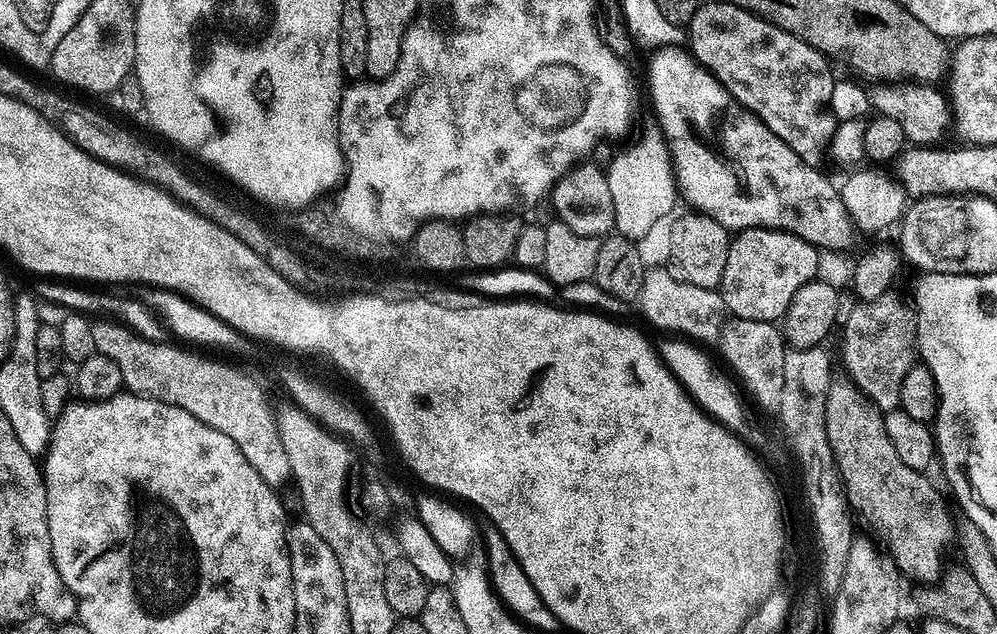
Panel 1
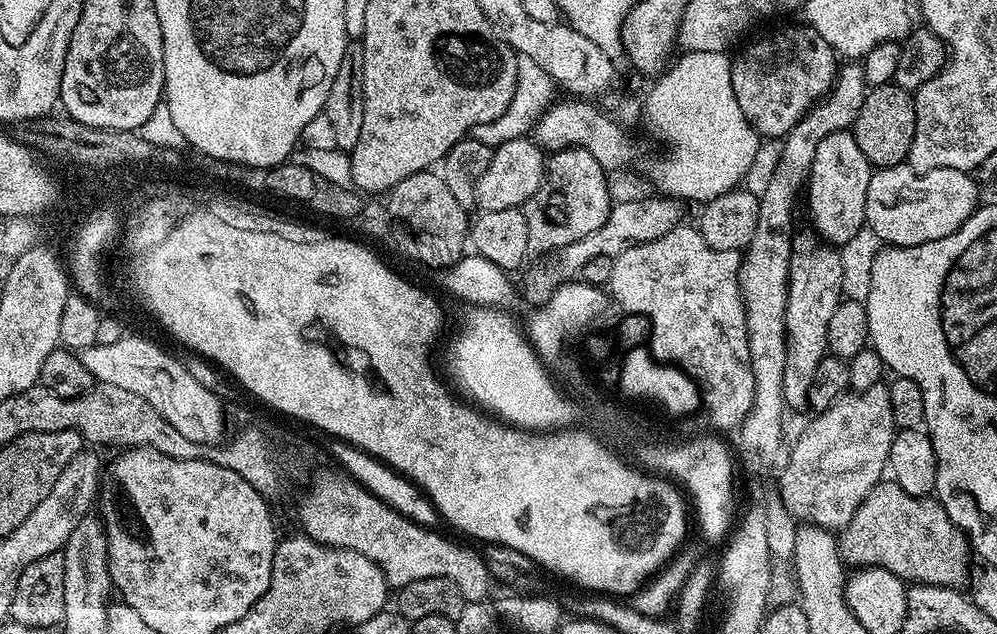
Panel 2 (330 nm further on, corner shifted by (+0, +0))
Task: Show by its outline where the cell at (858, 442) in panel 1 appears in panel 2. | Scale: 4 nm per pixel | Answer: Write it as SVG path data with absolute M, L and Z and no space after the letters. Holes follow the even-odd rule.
M881 482L875 484L866 494L862 506L850 518L850 522L842 529L838 536L840 559L845 565L859 566L861 568L885 568L890 570L899 580L912 584L933 584L942 588L956 588L960 583L967 581L970 576L968 556L970 545L964 531L946 514L946 510L939 500L932 496L915 496L906 494L902 486L894 482Z

